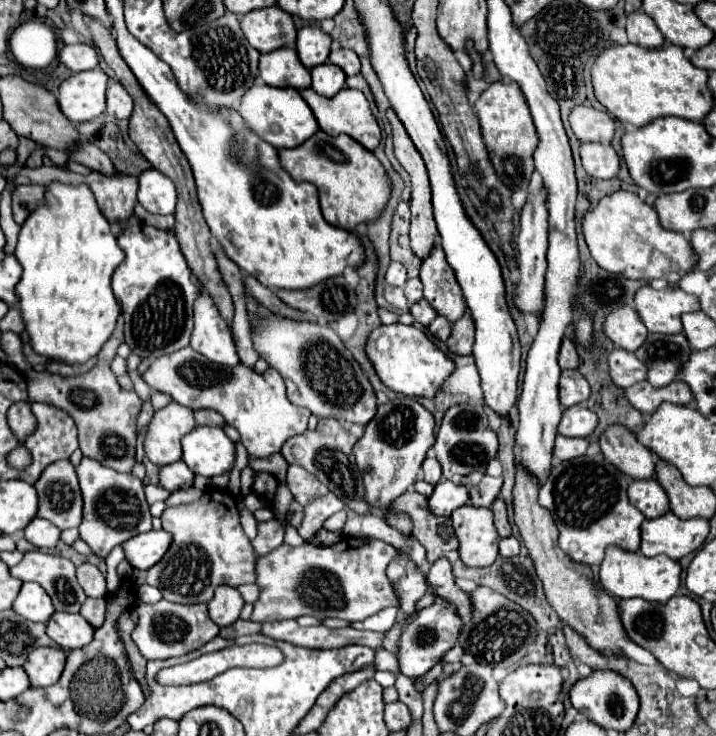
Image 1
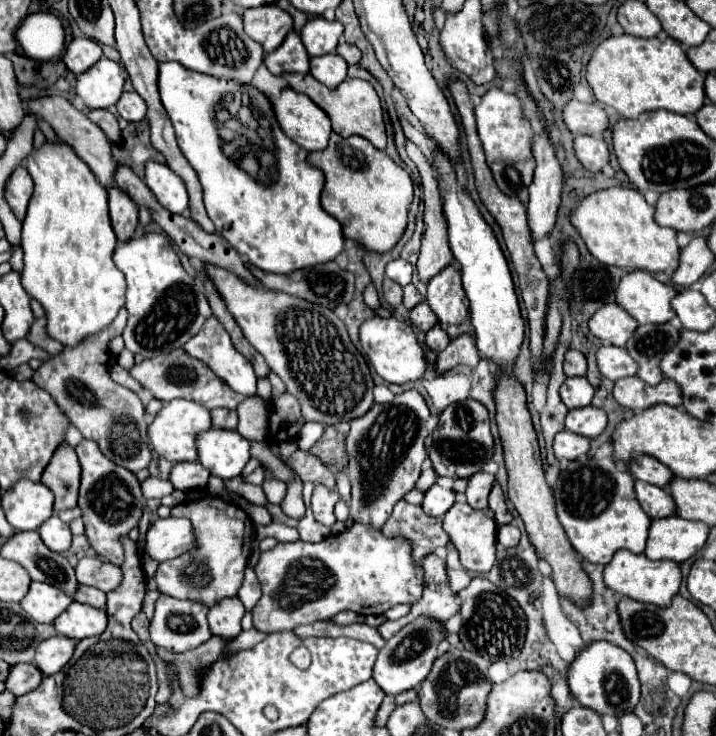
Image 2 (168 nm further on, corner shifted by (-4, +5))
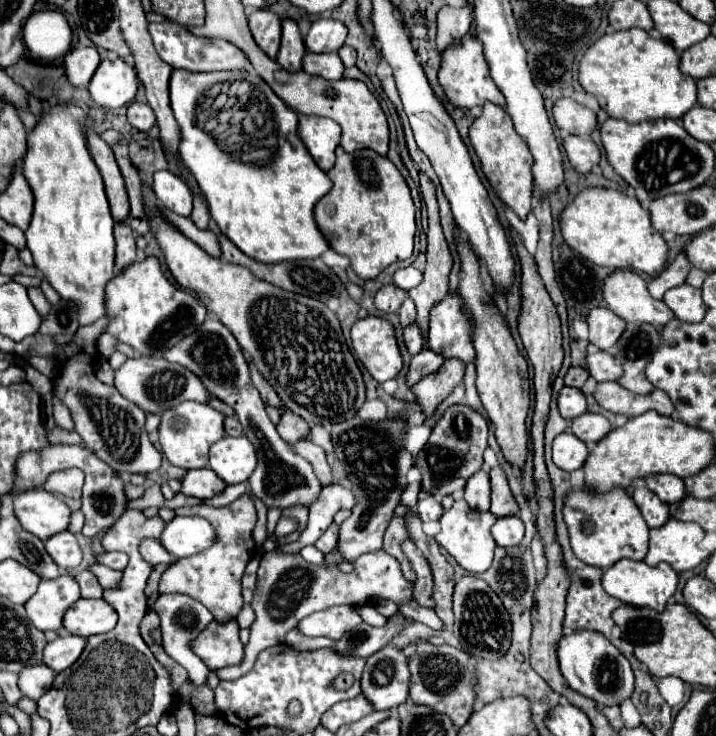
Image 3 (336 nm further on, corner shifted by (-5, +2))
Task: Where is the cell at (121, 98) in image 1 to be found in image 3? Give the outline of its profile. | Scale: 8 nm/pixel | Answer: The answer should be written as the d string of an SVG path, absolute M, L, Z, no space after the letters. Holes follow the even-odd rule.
M137 101L129 103L127 105L127 119L139 131L149 131L155 125L155 113L151 111L151 107L147 103L137 103Z

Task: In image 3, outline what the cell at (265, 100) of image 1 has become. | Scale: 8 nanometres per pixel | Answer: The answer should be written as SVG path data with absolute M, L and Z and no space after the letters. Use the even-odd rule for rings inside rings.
M299 115L299 137L307 145L315 163L327 173L335 165L335 149L341 139L341 127L325 117Z

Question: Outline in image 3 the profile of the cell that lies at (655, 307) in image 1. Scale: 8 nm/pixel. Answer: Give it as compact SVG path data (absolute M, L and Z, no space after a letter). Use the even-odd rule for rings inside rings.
M613 271L603 283L607 307L627 323L659 323L675 317L663 301L647 293L647 283L635 271Z

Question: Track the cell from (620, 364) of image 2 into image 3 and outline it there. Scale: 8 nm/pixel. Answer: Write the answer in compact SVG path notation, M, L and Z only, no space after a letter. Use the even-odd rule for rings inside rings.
M607 351L587 355L587 369L595 381L617 381L617 377L623 373L615 357L611 357Z

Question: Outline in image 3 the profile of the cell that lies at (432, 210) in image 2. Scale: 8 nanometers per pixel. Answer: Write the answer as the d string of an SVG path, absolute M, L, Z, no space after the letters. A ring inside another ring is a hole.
M421 175L421 193L423 193L423 201L425 201L425 207L427 207L427 217L429 217L429 231L427 231L427 267L423 271L423 281L421 285L417 285L415 289L409 291L409 297L413 299L415 307L417 307L417 325L421 329L421 335L423 335L423 349L429 349L427 345L427 329L429 329L429 311L435 303L439 303L449 291L449 271L453 267L453 257L451 257L451 251L447 247L447 241L443 237L443 231L441 231L441 223L439 223L439 209L437 209L437 199L435 199L435 187L433 183L427 179L427 175Z

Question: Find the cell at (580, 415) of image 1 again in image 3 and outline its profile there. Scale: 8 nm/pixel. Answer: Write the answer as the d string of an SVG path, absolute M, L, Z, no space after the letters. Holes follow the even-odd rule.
M583 413L571 421L571 431L585 443L597 443L611 431L611 423L599 413Z

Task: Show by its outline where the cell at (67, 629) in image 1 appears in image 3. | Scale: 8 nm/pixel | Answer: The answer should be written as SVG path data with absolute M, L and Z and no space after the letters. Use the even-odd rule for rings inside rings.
M79 599L65 613L63 627L79 637L107 633L115 627L117 613L105 599Z

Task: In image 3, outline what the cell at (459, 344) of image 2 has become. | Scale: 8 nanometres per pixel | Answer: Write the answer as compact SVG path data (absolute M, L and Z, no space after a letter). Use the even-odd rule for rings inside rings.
M449 359L439 367L437 373L423 377L413 387L415 401L421 405L425 417L431 417L437 405L463 381L463 373L465 373L465 363L461 363L459 359Z

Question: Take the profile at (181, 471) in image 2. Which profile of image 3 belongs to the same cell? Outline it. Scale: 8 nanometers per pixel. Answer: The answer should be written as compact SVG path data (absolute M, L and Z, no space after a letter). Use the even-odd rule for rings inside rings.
M209 467L205 469L191 469L187 471L185 479L181 481L181 493L191 495L191 497L199 497L199 499L209 499L215 497L219 493L223 493L223 489L227 487L223 483L223 479L219 479L215 475L215 471L211 471Z

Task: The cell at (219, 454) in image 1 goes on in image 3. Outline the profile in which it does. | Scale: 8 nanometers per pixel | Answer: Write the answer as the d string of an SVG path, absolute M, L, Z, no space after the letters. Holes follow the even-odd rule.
M223 437L211 445L209 467L229 485L245 483L257 467L255 449L247 437Z

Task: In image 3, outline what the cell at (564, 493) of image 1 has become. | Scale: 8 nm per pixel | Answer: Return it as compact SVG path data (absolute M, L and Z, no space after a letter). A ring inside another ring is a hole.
M581 487L571 491L565 499L565 523L569 527L573 553L579 555L587 565L607 569L619 559L643 561L647 555L649 543L649 527L641 517L635 501L623 489L613 489L607 495L595 495L593 491Z

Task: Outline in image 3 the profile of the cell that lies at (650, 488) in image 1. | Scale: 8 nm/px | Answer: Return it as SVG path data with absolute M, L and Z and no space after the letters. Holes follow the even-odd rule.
M647 487L635 489L633 491L633 501L637 503L645 523L649 525L649 529L655 529L655 527L661 527L661 525L667 523L669 507L663 501L659 501L659 497L653 491L649 491Z

